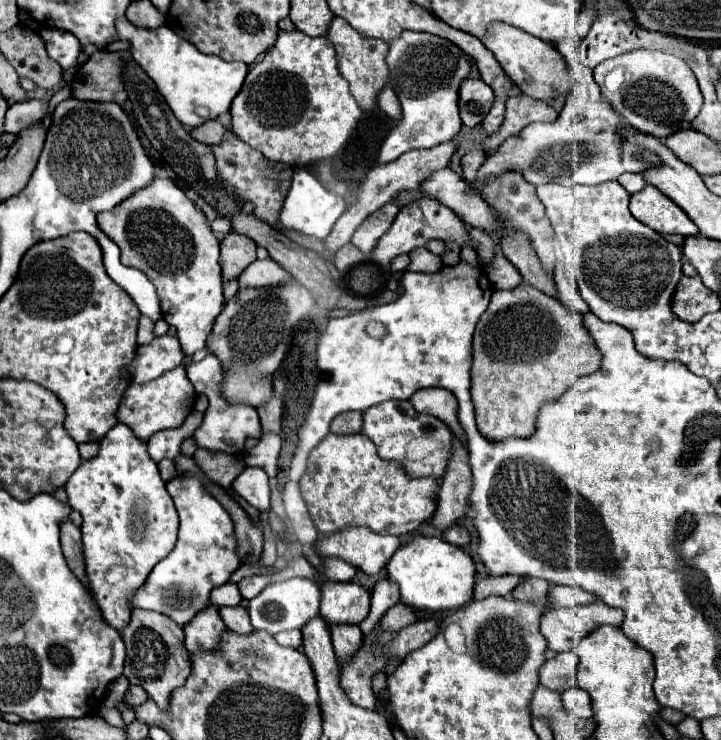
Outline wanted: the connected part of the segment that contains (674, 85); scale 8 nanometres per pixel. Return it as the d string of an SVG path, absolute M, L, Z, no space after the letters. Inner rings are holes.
M635 50L601 62L593 72L595 82L601 86L601 96L639 132L651 134L659 140L665 140L677 132L683 124L689 124L701 110L703 96L697 86L695 74L691 68L677 56L671 56L661 50ZM615 68L625 68L625 80L617 92L605 88L605 76Z

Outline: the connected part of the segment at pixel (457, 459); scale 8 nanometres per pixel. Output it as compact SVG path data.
M453 434L451 456L449 456L447 470L439 488L437 512L433 518L433 524L439 530L449 528L451 524L455 524L457 518L463 516L469 490L471 490L471 468L467 460L467 450L459 442L459 438Z

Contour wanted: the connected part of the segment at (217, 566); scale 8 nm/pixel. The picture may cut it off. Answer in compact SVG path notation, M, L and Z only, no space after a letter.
M175 476L171 482L167 482L167 492L171 494L179 512L179 540L171 554L153 568L147 582L135 592L133 604L135 608L161 612L173 618L177 624L185 626L199 610L209 604L209 592L225 584L239 568L235 554L237 542L227 510L205 490L197 476Z

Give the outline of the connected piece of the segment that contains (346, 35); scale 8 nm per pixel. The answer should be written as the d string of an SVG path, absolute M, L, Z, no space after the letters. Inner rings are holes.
M333 18L331 22L331 28L327 32L327 38L331 40L331 44L335 46L337 50L337 62L339 62L339 72L341 76L349 82L351 86L351 94L355 96L357 104L369 112L377 106L377 94L379 90L385 86L387 82L387 76L389 76L389 68L387 68L387 52L389 52L389 46L387 42L383 40L377 40L377 38L367 38L367 36L361 36L357 30L353 30L349 26L349 22L343 22L343 18Z

